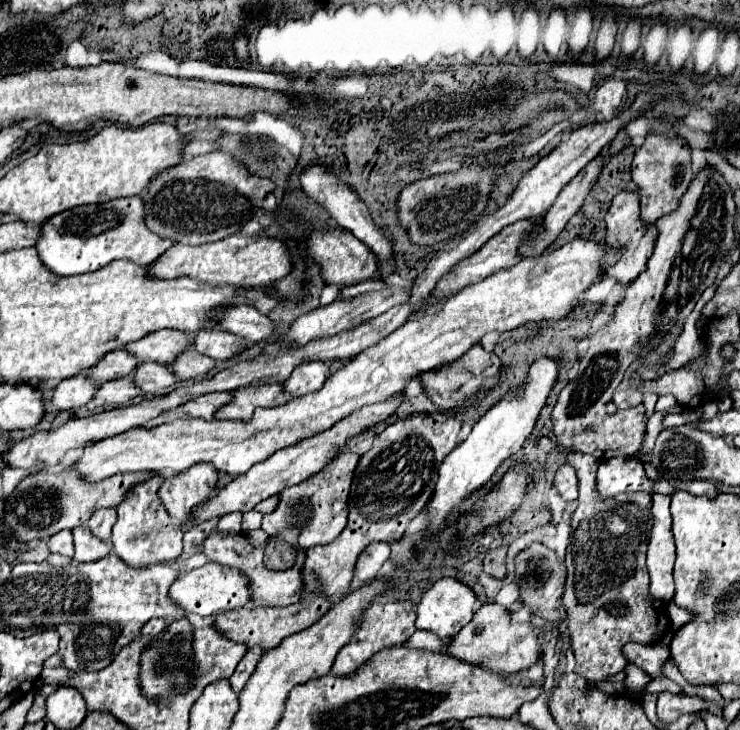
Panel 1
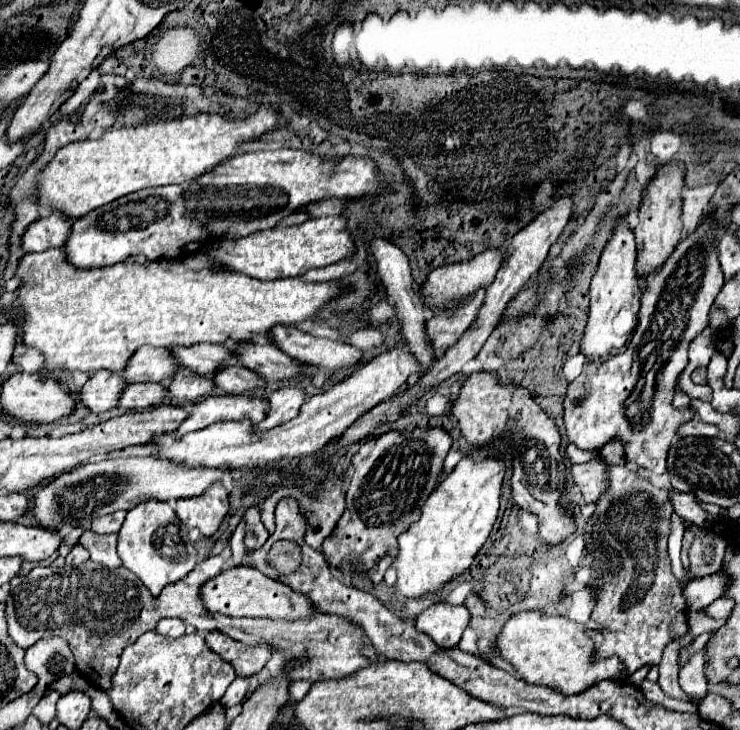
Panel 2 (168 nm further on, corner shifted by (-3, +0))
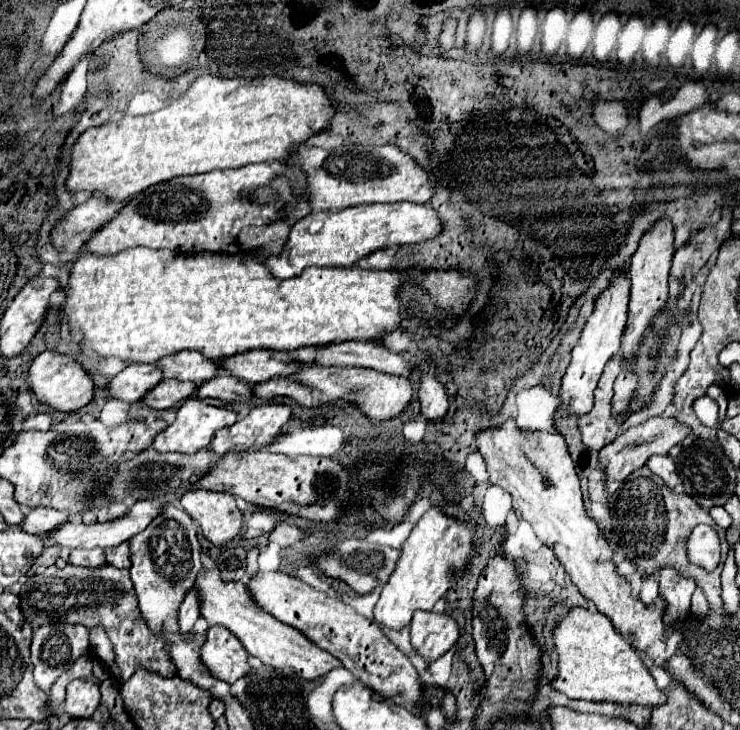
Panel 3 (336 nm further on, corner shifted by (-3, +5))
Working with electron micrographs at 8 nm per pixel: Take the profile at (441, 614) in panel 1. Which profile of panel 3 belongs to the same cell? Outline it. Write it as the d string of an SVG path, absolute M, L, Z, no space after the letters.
M416 611L410 625L410 643L416 655L426 661L426 667L442 657L458 641L460 631L450 615Z

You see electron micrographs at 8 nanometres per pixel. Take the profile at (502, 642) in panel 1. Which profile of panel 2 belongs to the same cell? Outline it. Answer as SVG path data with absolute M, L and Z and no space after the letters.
M518 612L508 618L496 636L498 654L530 684L546 684L564 694L576 694L600 680L620 680L622 664L618 658L592 660L594 644L584 634L584 624L564 616L548 616L542 612Z

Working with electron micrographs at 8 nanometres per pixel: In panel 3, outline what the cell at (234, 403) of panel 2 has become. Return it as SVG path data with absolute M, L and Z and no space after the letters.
M188 399L182 403L182 407L176 413L176 419L172 425L168 425L162 433L158 433L152 441L152 447L160 453L182 453L182 455L194 455L196 451L204 449L210 441L212 435L218 429L230 427L232 423L236 423L236 413L228 411L224 407L212 407L206 405L202 399Z

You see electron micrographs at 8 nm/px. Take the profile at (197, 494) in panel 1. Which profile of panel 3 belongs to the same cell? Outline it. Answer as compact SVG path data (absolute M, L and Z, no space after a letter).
M196 489L188 491L180 503L184 511L198 521L202 535L216 547L230 543L242 529L242 513L232 495Z

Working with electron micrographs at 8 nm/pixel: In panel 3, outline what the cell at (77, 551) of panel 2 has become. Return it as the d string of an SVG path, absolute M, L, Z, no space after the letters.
M74 549L70 553L70 563L80 565L80 567L90 567L90 569L108 565L104 549Z

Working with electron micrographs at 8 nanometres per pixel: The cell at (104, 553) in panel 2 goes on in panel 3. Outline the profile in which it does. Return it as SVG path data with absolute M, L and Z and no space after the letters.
M122 543L120 547L110 547L106 551L106 559L110 565L114 567L124 567L124 569L130 569L132 561L130 561L130 547L128 543Z

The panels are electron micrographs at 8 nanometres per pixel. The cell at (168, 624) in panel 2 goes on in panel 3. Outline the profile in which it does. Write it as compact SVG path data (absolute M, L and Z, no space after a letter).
M190 591L190 595L186 595L184 603L180 605L180 629L190 631L198 619L200 619L200 595L198 591Z

